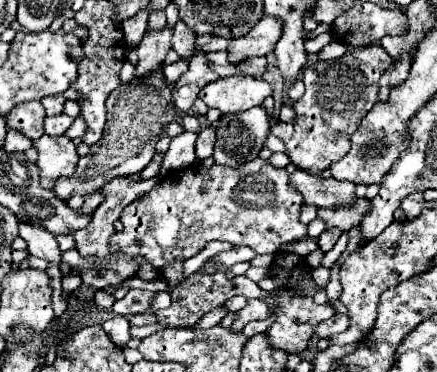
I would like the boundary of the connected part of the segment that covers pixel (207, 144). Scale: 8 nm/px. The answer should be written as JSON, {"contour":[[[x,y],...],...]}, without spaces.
{"contour":[[[212,126],[202,128],[202,132],[198,134],[198,140],[196,140],[196,156],[198,156],[200,160],[212,156],[214,142],[216,142],[216,132],[214,132],[214,128],[212,128]]]}

